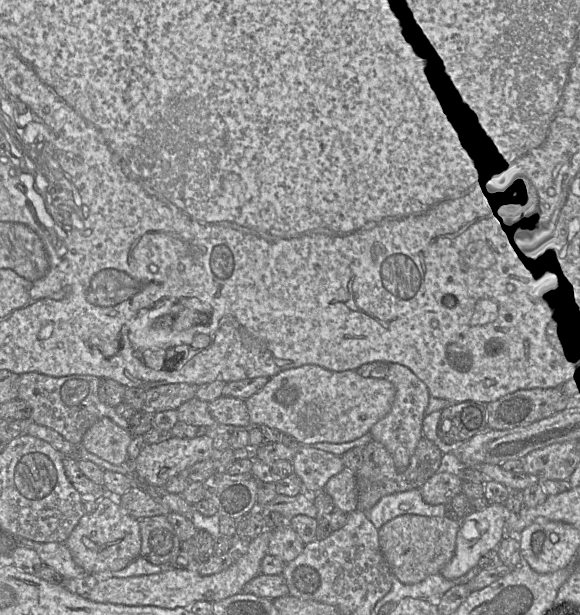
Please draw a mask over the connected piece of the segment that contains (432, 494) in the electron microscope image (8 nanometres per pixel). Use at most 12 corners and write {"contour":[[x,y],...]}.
{"contour":[[438,471],[420,488],[423,500],[445,505],[462,492],[455,473]]}

